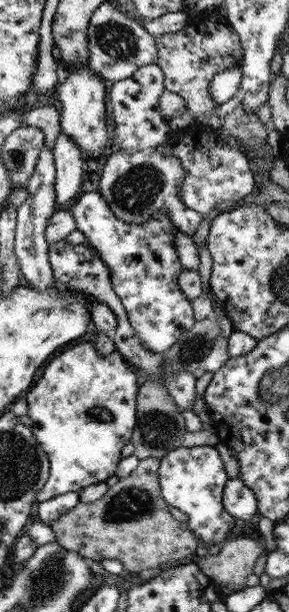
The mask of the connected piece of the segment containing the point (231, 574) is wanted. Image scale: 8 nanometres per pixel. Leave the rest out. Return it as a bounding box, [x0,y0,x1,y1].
[196,537,263,591]

